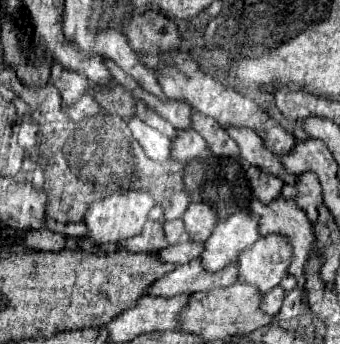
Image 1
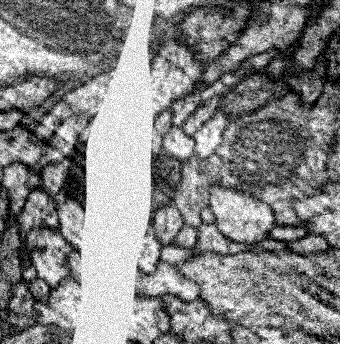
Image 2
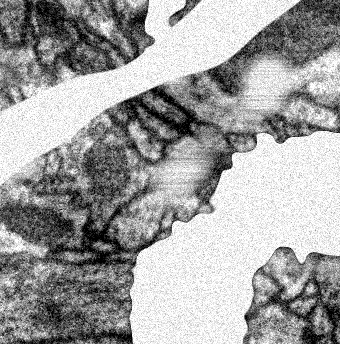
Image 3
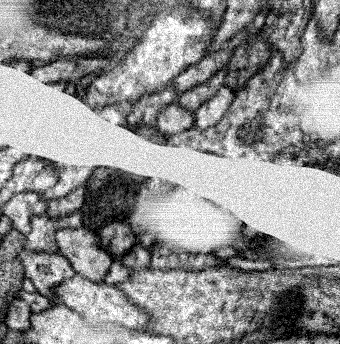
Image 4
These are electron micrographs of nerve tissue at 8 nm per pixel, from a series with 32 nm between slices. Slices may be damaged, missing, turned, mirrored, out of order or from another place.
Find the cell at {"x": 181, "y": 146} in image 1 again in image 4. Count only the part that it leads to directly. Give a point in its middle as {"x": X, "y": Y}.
{"x": 170, "y": 120}

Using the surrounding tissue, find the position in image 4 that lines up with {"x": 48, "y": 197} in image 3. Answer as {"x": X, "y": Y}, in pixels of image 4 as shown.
{"x": 315, "y": 152}

